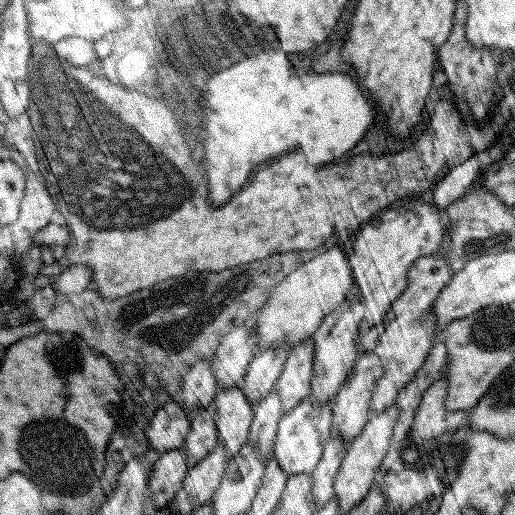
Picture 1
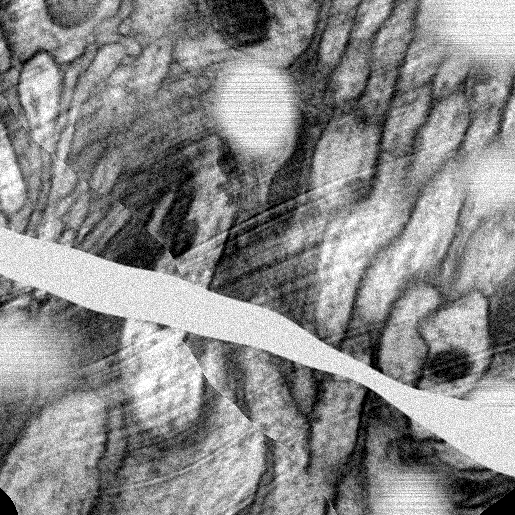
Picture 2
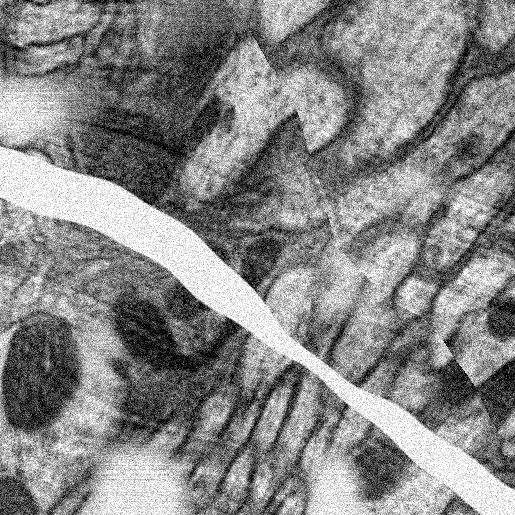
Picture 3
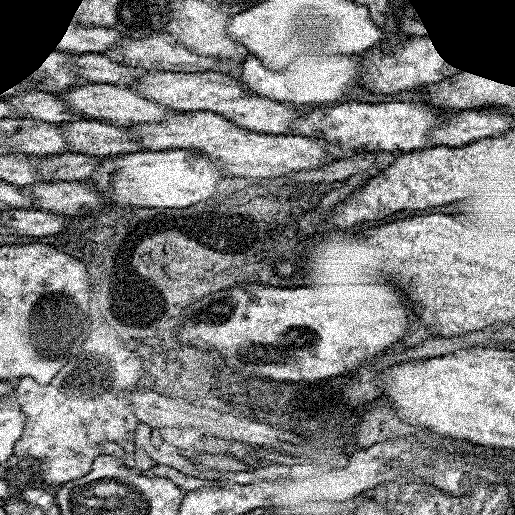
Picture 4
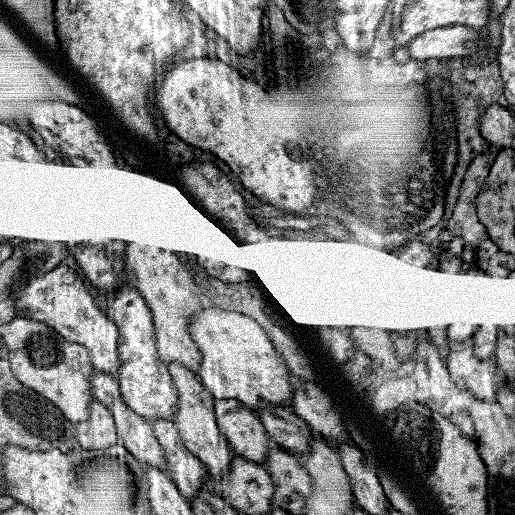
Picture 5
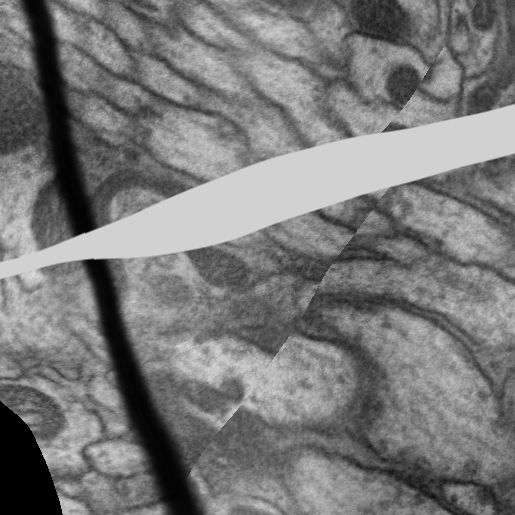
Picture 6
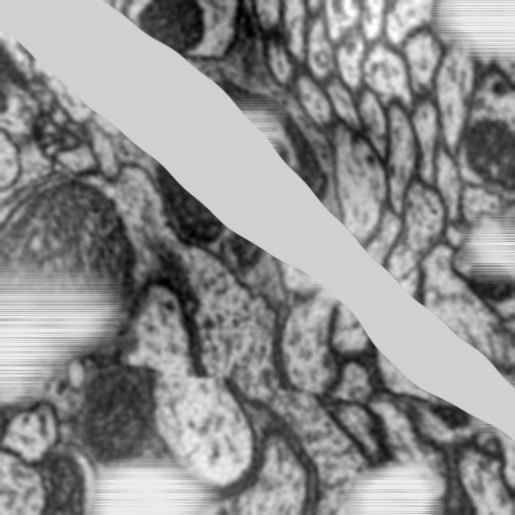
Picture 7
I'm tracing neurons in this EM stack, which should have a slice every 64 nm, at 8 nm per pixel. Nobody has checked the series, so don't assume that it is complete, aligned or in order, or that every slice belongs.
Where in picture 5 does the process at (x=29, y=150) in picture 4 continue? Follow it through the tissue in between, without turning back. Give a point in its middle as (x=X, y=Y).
(x=294, y=486)

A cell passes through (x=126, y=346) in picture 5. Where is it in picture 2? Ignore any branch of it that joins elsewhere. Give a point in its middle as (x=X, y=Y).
(x=426, y=239)

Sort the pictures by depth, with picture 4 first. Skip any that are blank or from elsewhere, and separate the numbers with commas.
4, 2, 6, 3, 5, 7, 1

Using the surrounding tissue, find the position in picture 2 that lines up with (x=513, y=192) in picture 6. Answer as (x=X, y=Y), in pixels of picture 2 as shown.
(x=378, y=473)

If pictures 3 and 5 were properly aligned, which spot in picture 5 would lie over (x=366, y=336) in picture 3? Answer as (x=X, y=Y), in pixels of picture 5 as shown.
(x=147, y=387)

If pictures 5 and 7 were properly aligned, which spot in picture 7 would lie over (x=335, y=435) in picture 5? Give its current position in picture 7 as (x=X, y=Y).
(x=300, y=63)

